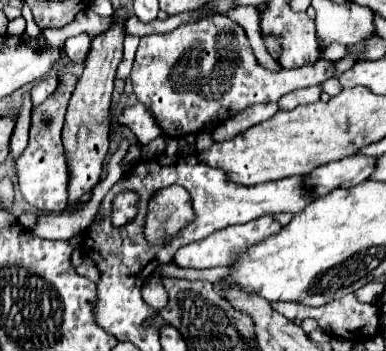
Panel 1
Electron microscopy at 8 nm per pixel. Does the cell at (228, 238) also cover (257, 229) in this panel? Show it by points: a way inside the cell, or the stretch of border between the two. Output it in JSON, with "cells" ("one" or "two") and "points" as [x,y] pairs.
{"cells":"one","points":[[243,232]]}

